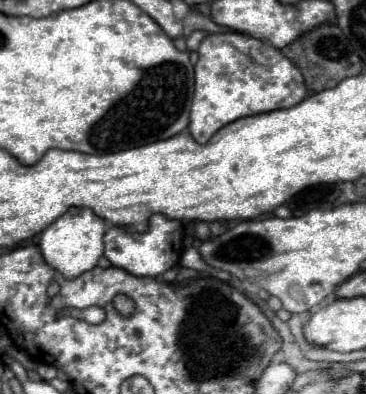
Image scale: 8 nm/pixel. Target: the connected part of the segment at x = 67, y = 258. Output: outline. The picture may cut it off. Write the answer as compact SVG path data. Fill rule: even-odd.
M72 207L40 233L40 249L48 265L60 271L66 279L74 279L96 267L104 251L102 243L104 233L106 233L106 221L94 215L92 209Z

